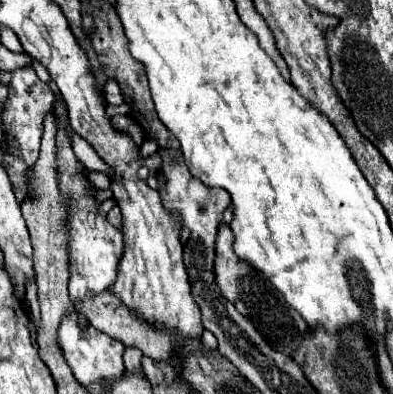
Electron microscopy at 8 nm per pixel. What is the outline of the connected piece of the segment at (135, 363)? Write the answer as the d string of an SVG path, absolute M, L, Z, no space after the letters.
M127 347L123 359L125 359L125 369L127 369L129 373L135 373L135 375L145 377L143 367L141 367L141 357L143 357L143 353L141 353L137 347Z

